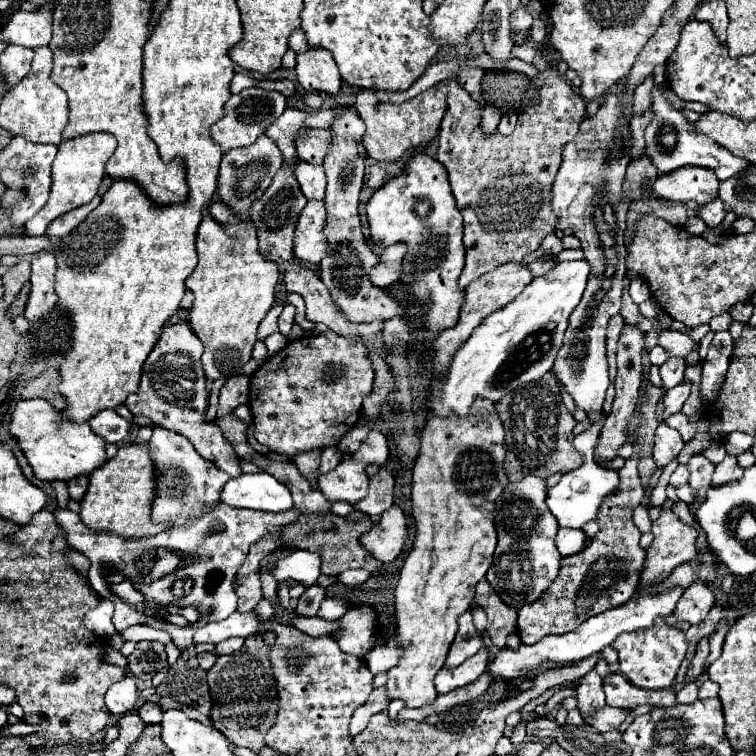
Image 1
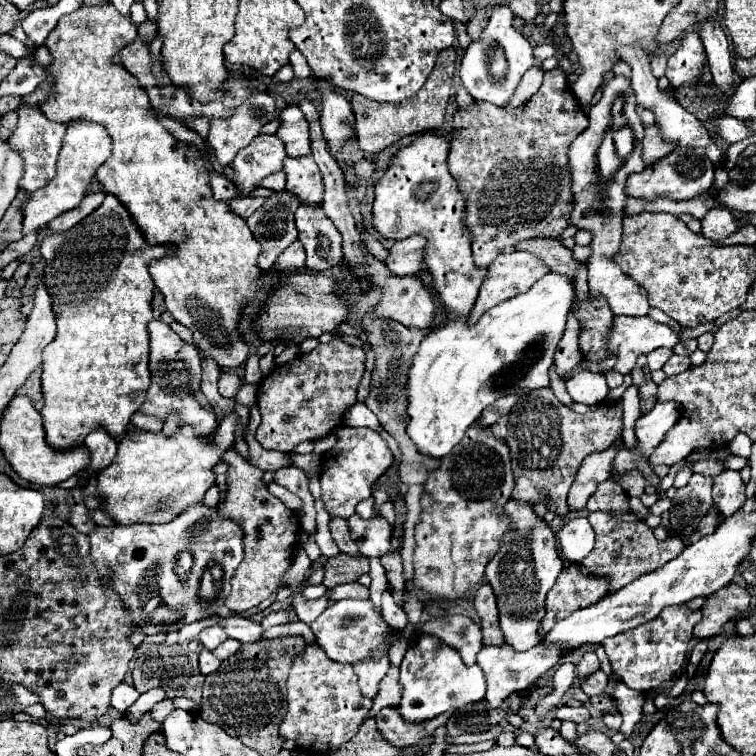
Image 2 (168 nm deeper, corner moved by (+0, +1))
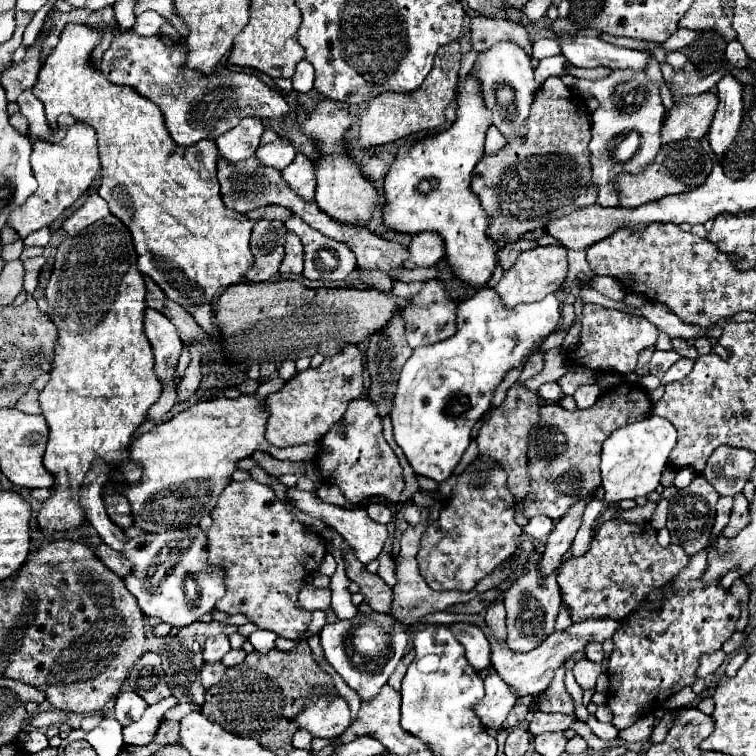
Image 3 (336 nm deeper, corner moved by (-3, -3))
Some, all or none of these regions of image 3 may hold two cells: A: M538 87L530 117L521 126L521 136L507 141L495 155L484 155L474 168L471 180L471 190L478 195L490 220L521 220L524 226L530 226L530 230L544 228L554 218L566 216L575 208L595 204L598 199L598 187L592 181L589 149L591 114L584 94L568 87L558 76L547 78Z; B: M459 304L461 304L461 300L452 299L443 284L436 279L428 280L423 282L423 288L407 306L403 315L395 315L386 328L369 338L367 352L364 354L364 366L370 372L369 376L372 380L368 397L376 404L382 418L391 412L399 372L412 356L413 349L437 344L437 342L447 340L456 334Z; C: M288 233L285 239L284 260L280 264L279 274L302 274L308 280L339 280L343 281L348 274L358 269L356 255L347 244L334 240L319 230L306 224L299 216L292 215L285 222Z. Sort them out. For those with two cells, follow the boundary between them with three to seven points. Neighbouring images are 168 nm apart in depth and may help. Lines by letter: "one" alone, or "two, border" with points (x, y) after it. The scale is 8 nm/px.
A: one
B: two, border (403, 315), (405, 340), (413, 348)
C: two, border (288, 231), (295, 235), (302, 246), (302, 273)

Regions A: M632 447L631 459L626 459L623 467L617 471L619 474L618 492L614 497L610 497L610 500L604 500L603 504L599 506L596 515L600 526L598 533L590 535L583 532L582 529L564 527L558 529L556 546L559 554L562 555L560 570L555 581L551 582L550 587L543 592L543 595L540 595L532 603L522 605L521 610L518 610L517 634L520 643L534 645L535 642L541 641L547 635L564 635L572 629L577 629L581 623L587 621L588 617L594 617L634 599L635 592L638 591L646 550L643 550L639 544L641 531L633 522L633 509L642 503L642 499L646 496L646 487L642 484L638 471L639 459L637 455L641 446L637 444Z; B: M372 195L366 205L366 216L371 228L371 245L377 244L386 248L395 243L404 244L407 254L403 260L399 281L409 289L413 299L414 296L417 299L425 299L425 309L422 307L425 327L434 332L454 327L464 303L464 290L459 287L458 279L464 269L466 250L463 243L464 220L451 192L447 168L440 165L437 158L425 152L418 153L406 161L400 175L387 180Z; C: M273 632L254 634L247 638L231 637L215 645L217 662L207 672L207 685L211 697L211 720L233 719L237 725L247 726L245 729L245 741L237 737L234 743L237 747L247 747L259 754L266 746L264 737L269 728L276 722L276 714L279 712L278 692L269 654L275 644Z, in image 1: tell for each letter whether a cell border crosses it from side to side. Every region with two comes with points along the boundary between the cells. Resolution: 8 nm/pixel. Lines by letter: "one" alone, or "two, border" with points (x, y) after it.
A: two, border (592, 535), (591, 541), (580, 551), (562, 557)
B: one
C: two, border (245, 638), (239, 650), (234, 653), (218, 656)

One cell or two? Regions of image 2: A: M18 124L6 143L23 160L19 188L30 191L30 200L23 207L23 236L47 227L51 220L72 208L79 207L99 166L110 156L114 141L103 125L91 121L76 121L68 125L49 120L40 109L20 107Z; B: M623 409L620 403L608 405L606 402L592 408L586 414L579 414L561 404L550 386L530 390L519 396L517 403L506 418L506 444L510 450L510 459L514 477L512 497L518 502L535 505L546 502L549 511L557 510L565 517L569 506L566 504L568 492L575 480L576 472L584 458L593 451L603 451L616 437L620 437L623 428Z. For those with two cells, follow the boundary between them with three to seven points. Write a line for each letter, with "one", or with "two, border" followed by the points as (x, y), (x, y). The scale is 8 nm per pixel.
A: two, border (66, 125), (58, 149), (53, 177), (39, 189), (30, 191)
B: one

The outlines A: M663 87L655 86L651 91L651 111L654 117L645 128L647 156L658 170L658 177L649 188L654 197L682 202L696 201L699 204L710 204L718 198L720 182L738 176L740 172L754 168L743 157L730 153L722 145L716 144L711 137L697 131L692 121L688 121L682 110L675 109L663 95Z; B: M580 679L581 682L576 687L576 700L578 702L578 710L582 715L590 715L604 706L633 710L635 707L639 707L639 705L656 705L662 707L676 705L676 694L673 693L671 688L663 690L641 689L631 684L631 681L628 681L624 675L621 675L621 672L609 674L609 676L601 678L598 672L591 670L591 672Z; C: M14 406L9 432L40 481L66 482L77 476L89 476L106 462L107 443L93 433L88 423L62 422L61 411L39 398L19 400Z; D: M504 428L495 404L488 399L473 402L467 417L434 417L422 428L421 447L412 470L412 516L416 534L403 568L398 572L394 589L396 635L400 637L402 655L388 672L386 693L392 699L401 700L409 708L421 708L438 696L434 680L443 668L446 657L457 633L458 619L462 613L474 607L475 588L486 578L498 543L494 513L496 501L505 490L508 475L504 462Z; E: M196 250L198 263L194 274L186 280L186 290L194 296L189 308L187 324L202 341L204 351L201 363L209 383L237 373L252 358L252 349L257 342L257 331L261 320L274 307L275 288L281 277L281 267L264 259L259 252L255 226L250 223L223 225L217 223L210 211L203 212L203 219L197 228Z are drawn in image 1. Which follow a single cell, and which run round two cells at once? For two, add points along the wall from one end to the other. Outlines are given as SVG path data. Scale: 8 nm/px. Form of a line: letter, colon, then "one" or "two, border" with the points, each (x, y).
A: two, border (658, 176), (684, 165), (694, 164), (709, 168), (719, 182)
B: two, border (603, 678), (602, 690), (606, 705)
C: one
D: one
E: one

